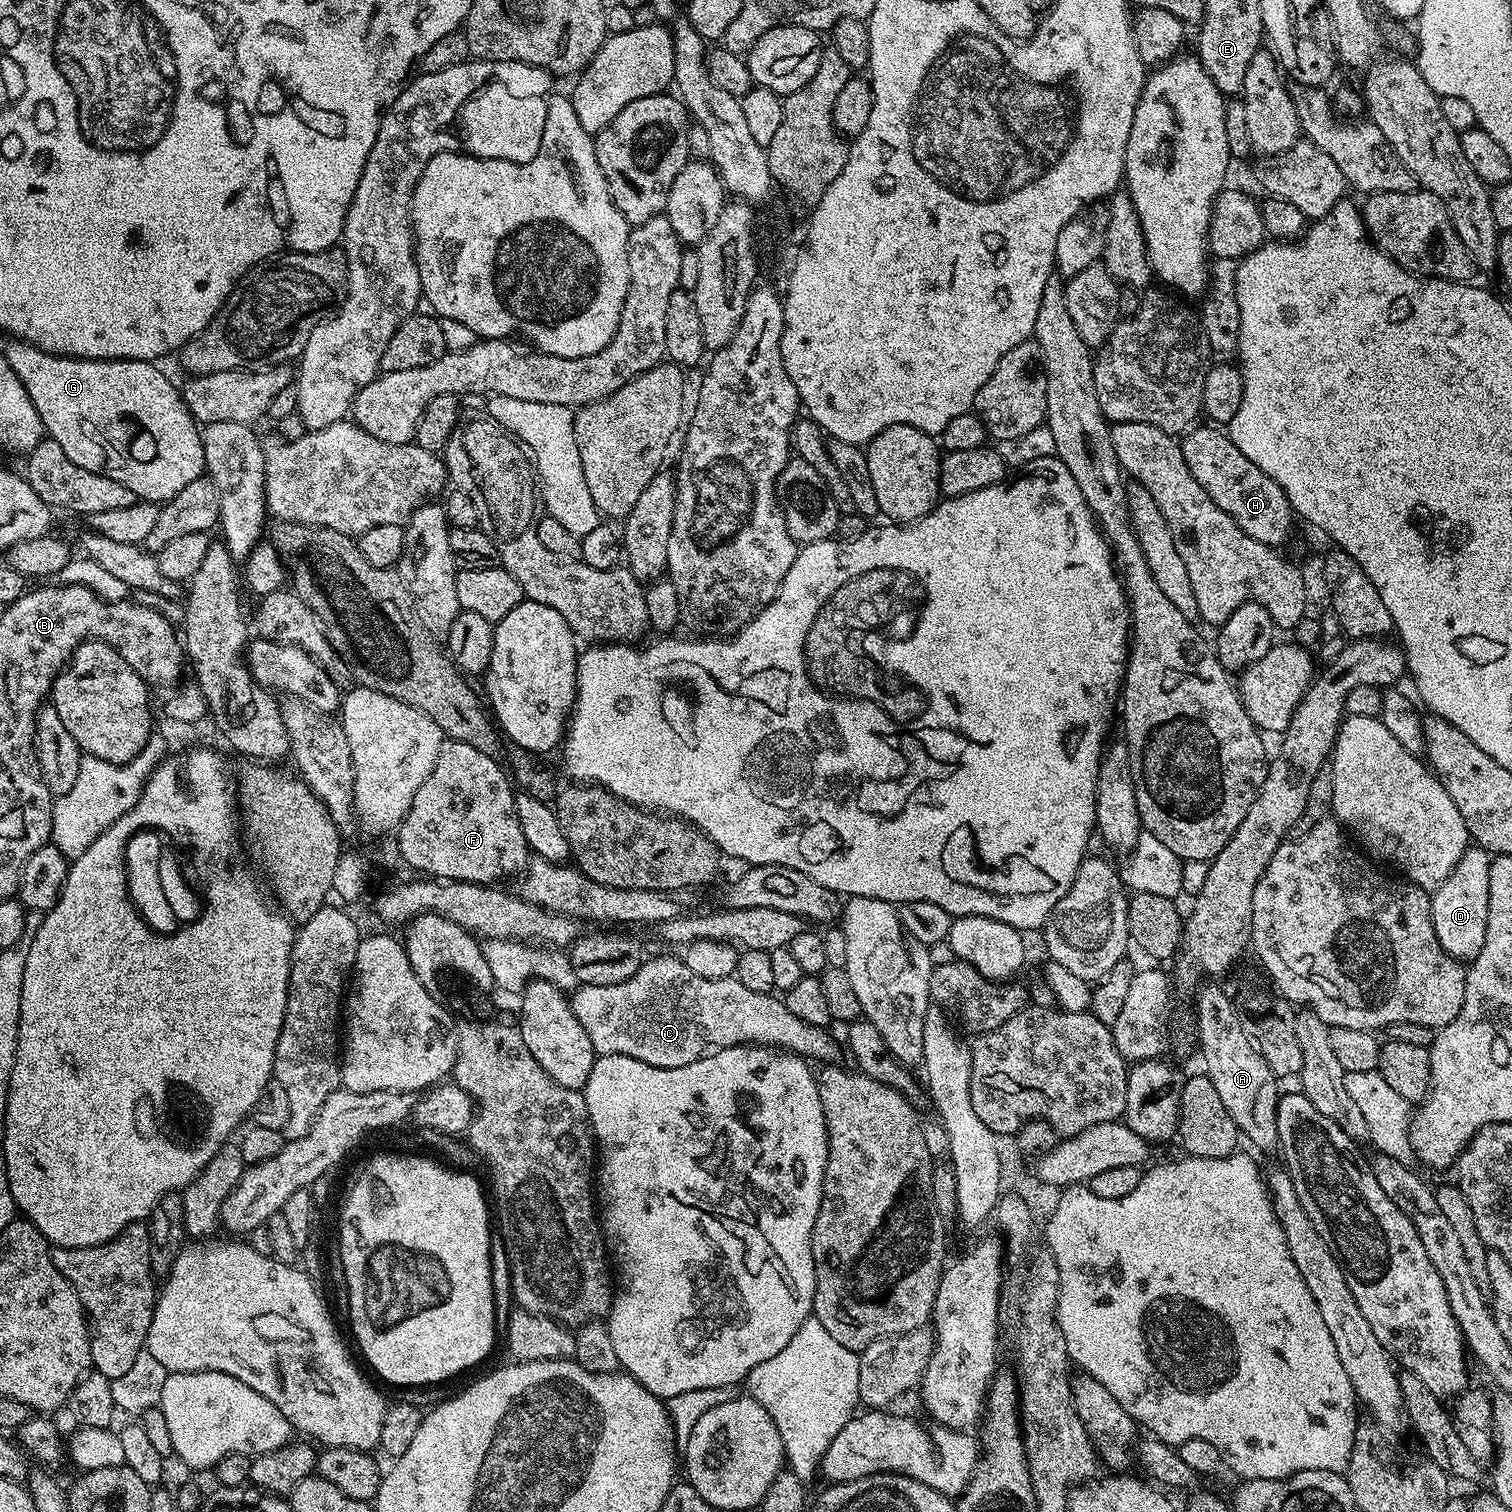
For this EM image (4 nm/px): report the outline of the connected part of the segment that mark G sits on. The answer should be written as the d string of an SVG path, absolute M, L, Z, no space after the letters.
M15 338L7 341L9 344L2 348L2 354L6 362L18 374L18 382L26 386L26 394L30 394L30 402L34 402L34 410L38 410L38 418L42 418L45 433L51 437L59 446L62 446L63 453L71 462L77 466L82 466L85 470L104 475L106 478L120 482L127 489L141 500L149 502L167 502L182 490L182 486L190 486L190 482L201 479L205 475L204 467L204 438L198 421L192 417L190 411L184 404L184 398L179 387L172 385L172 380L162 369L150 360L80 360L77 356L54 356L51 352L43 352L40 348L35 348L32 344L26 344L23 340Z

